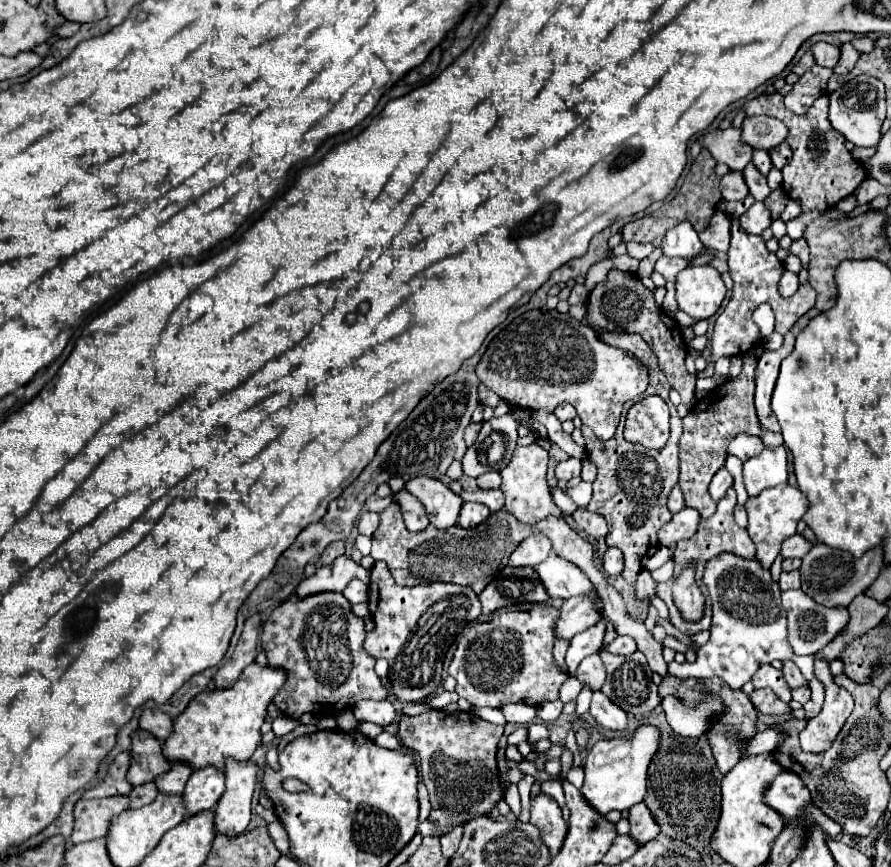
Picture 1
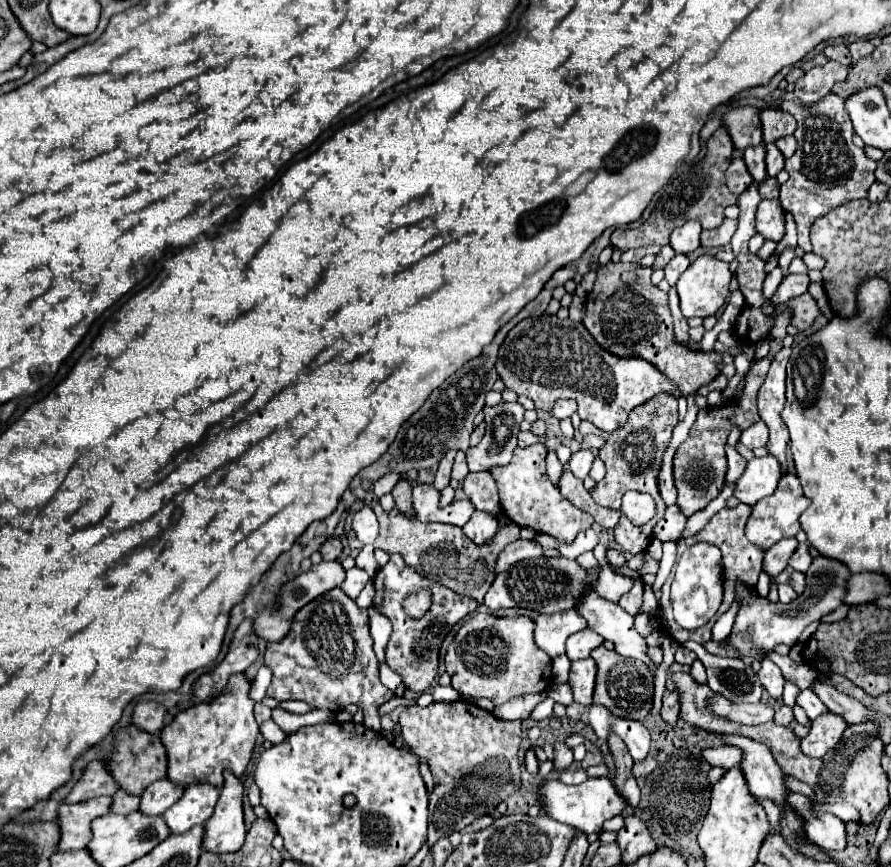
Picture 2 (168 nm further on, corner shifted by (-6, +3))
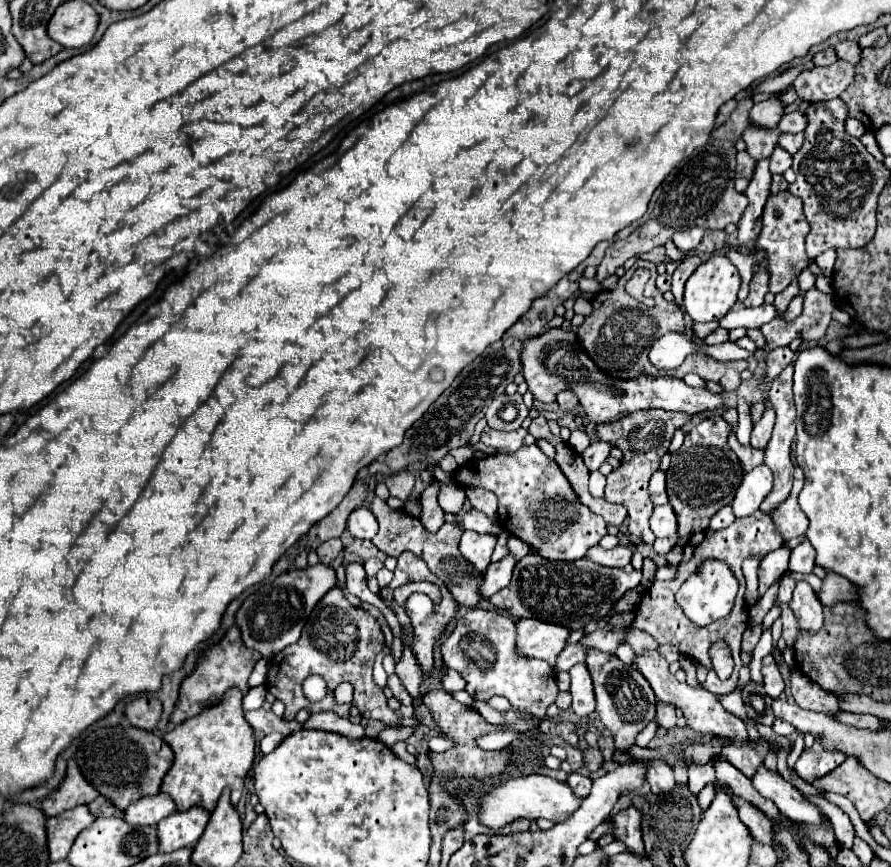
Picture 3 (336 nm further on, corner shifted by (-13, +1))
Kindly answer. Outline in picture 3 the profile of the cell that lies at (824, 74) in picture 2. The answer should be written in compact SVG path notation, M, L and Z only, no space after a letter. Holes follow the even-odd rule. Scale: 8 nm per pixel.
M837 60L835 64L825 68L805 68L793 82L793 88L803 102L819 104L837 98L853 82L853 78L853 66L845 60Z

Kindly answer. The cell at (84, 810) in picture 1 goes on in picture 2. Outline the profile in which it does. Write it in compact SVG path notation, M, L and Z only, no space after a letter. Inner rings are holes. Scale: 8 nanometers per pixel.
M110 796L92 798L78 804L62 804L60 814L60 850L78 850L90 842L90 822L110 812Z

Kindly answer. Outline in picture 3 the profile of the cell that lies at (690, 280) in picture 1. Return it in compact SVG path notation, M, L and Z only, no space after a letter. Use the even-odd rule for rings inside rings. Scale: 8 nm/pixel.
M723 254L711 256L707 262L703 262L687 280L685 284L685 310L693 318L693 322L711 322L711 320L721 320L731 306L737 302L737 292L739 292L741 280L739 272L733 262L729 262Z

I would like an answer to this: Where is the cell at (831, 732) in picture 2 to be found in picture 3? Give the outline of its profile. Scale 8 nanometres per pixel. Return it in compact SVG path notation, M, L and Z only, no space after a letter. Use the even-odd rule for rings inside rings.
M815 740L815 744L811 748L805 748L803 754L799 756L799 760L795 764L795 772L805 782L813 782L813 780L833 772L843 760L845 760L845 756L841 752L829 752L821 746L819 740Z

